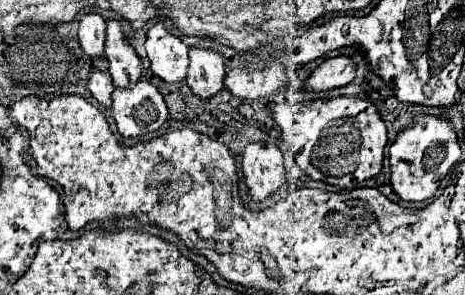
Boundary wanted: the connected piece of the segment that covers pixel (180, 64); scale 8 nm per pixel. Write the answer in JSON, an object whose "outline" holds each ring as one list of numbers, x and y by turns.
{"outline":[[157,20,153,28,149,28,145,48,155,76,165,82,179,82,187,76,187,44,179,36,171,34,163,20]]}

